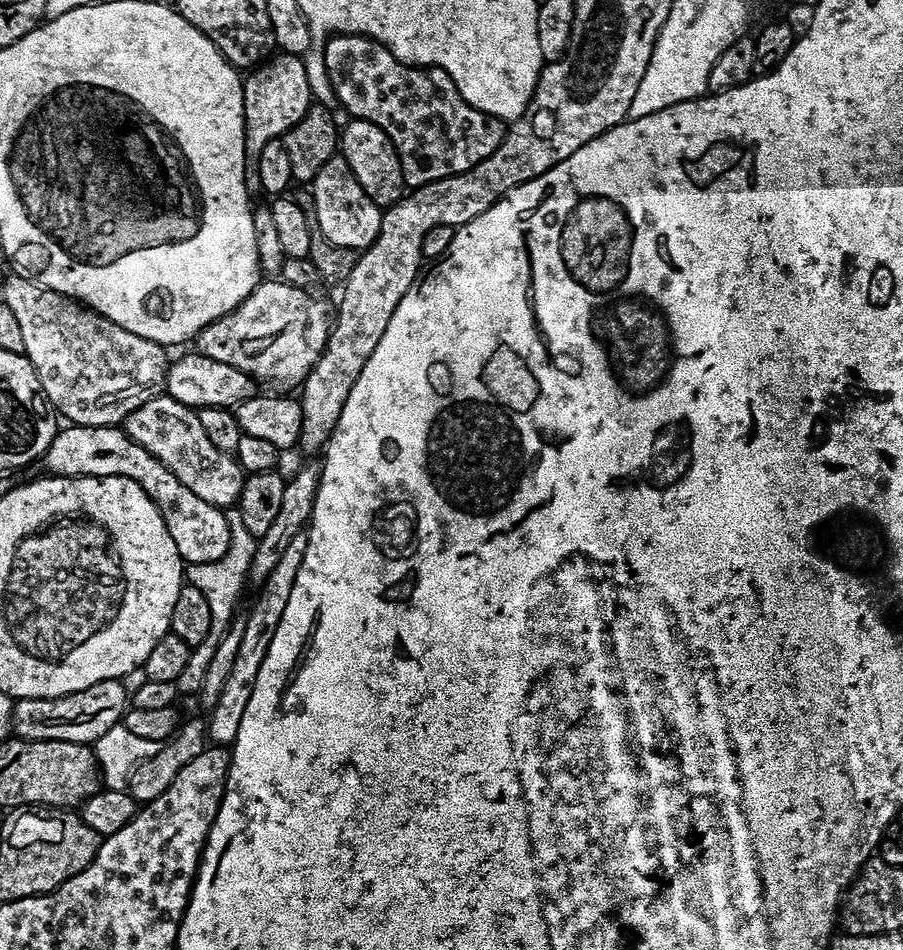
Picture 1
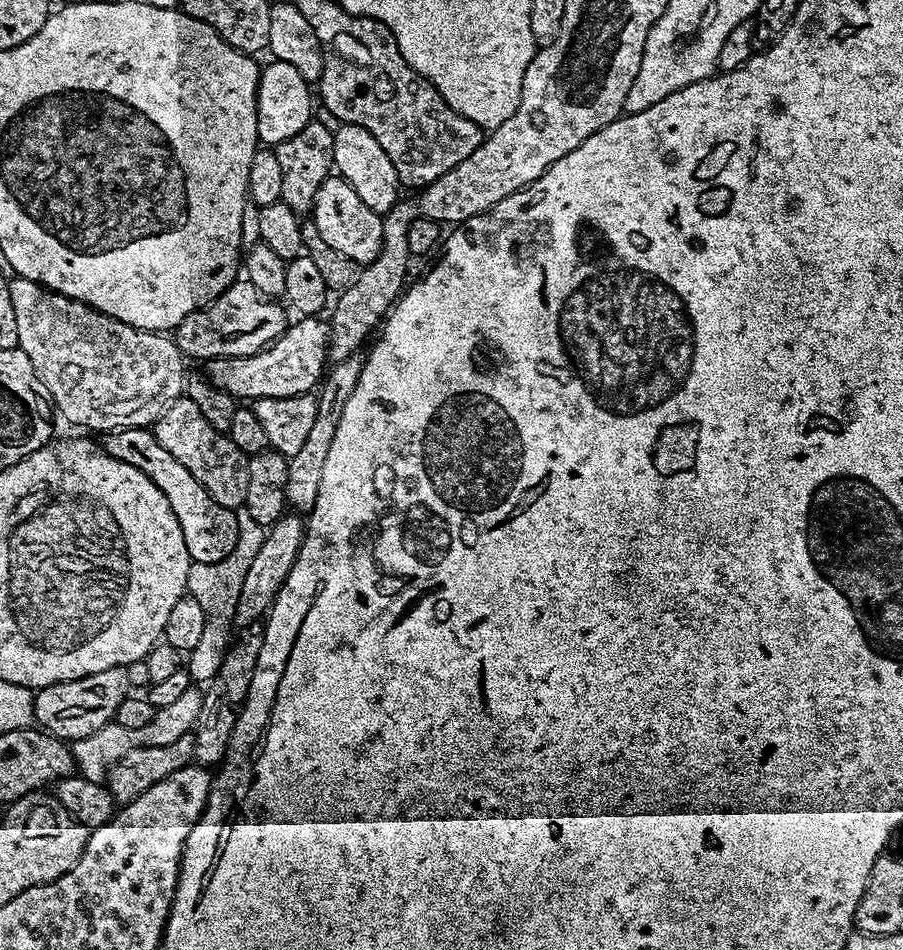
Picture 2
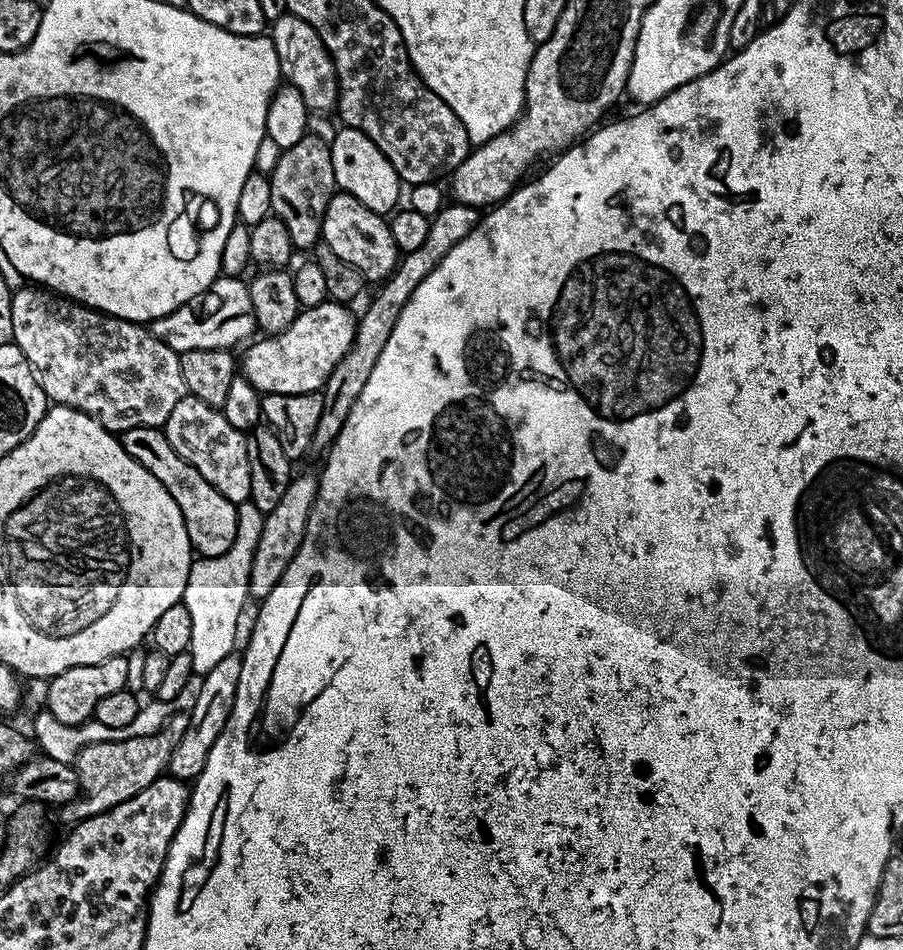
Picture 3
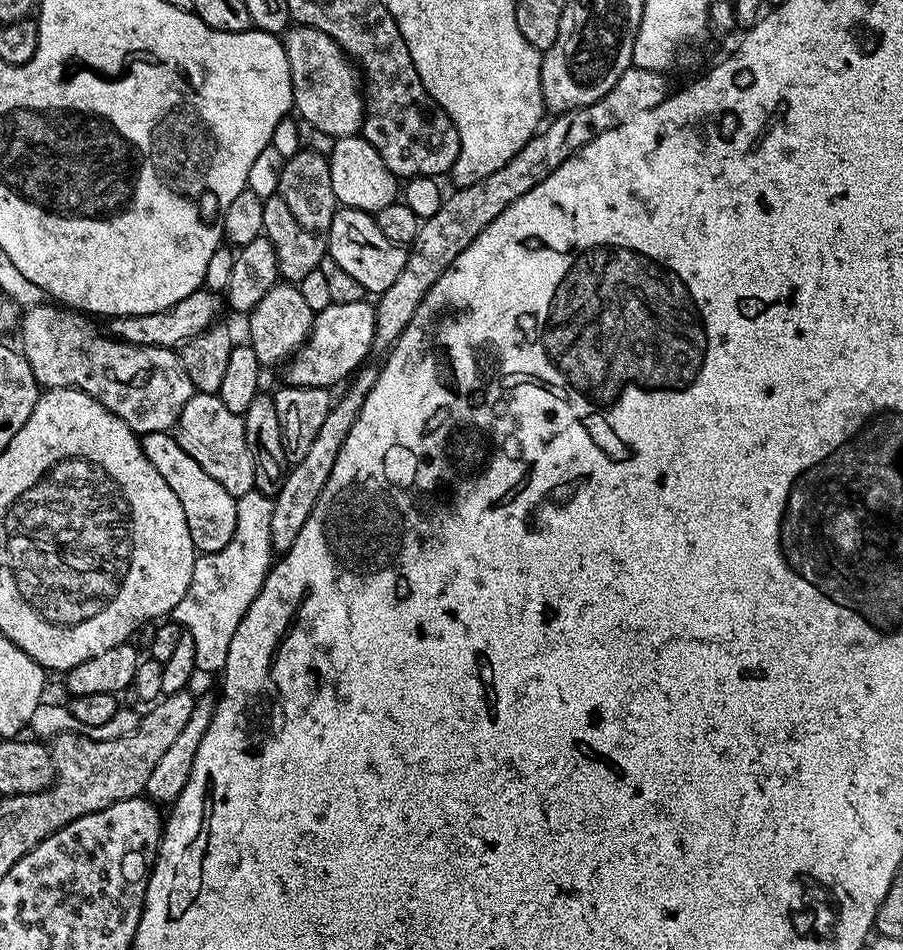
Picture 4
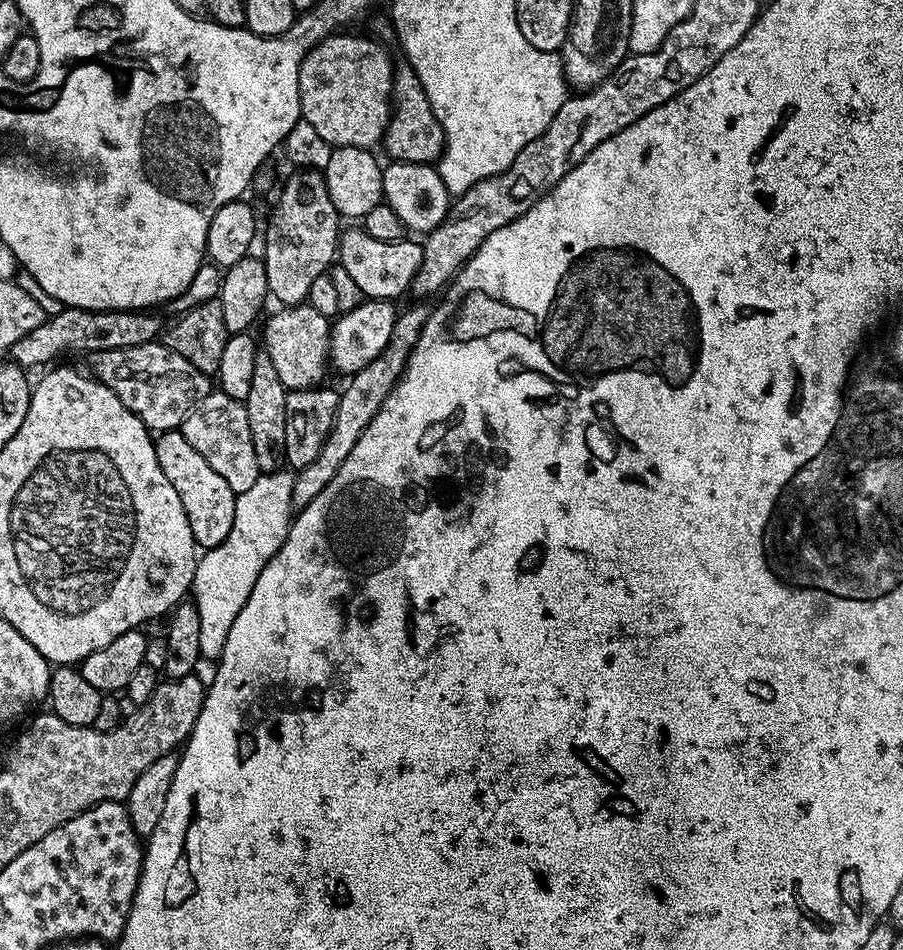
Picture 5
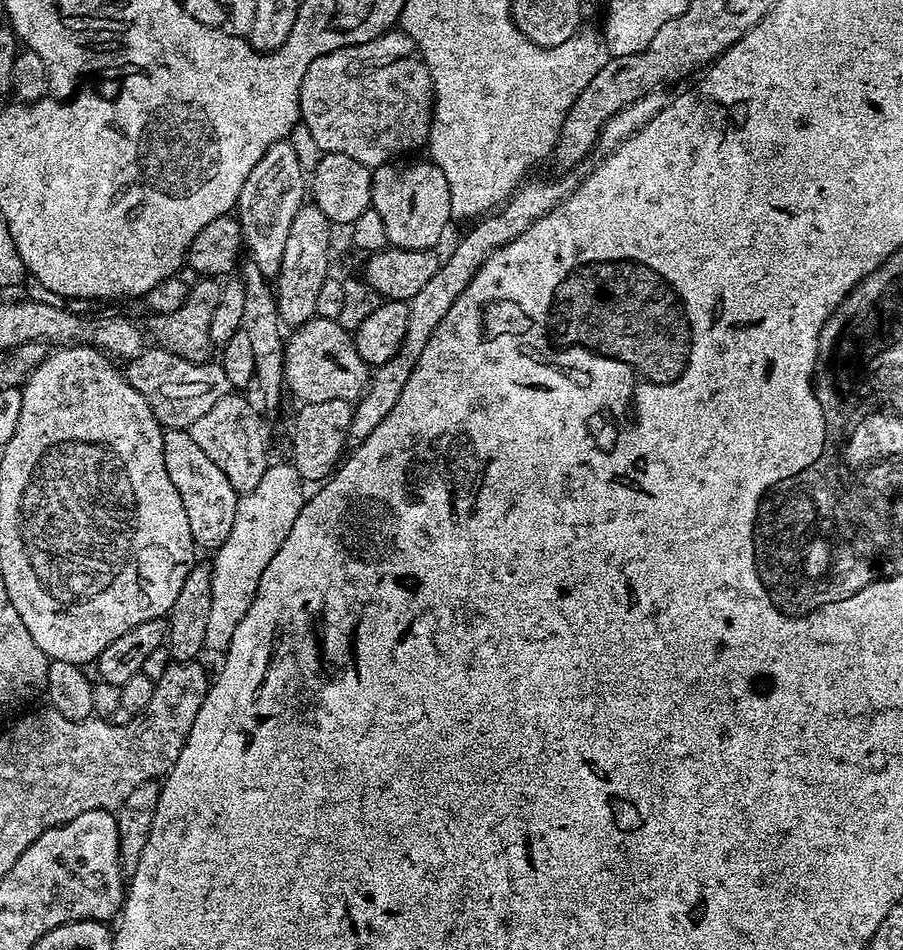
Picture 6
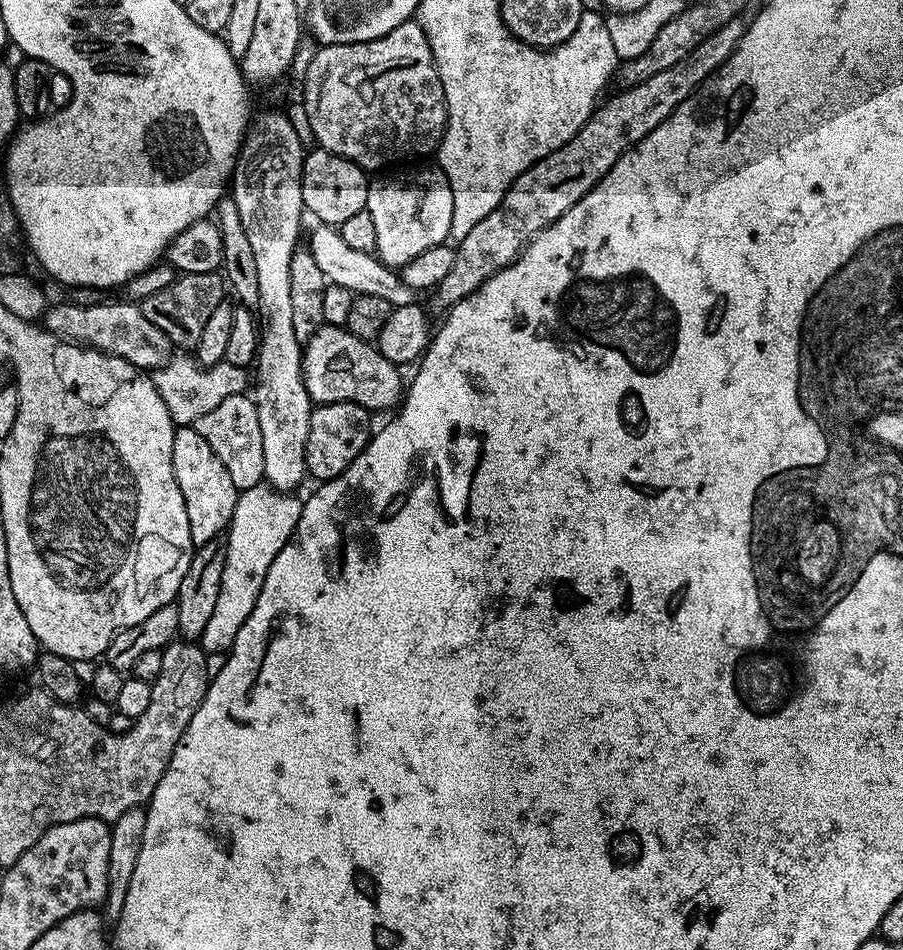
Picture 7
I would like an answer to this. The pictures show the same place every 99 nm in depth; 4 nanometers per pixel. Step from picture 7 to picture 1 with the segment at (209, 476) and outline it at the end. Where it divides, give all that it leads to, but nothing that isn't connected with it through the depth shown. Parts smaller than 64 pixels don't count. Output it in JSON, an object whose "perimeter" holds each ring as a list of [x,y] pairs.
{"perimeter":[[[72,424],[64,426],[57,431],[56,437],[50,442],[50,446],[44,451],[42,464],[47,471],[54,476],[125,476],[142,486],[146,494],[158,506],[166,526],[170,530],[170,538],[174,538],[174,546],[178,546],[178,554],[183,558],[185,565],[205,564],[206,562],[218,562],[222,554],[226,554],[226,546],[230,546],[230,526],[224,517],[225,509],[216,508],[213,504],[202,502],[194,490],[182,486],[178,478],[150,450],[138,446],[120,426],[86,426],[85,424]]]}

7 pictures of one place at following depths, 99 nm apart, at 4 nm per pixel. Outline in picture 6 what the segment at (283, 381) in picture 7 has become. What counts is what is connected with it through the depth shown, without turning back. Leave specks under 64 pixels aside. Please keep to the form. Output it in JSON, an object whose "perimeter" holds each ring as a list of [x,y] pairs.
{"perimeter":[[[280,140],[262,158],[258,158],[258,166],[250,170],[250,178],[242,186],[240,196],[236,200],[240,229],[244,235],[244,248],[254,262],[258,262],[258,270],[269,278],[280,273],[282,250],[286,248],[286,234],[290,234],[290,225],[294,222],[294,214],[298,214],[306,200],[306,172],[298,164],[297,155],[288,140]]]}

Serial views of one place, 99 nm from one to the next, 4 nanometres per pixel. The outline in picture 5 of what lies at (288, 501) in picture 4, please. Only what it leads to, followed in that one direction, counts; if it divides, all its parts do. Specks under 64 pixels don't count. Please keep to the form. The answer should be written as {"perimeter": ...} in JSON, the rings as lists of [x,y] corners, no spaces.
{"perimeter":[[[416,302],[413,308],[408,308],[405,312],[403,309],[394,322],[394,331],[390,333],[390,342],[386,342],[386,350],[382,350],[382,354],[378,354],[378,358],[374,358],[370,366],[362,366],[362,370],[351,373],[349,380],[352,381],[340,392],[338,410],[334,414],[334,426],[330,426],[330,434],[322,450],[318,452],[318,458],[314,458],[310,466],[299,469],[294,475],[293,509],[299,510],[310,502],[314,502],[314,498],[318,498],[318,494],[322,494],[322,490],[330,486],[334,474],[342,470],[342,462],[350,458],[350,450],[354,450],[358,438],[362,438],[366,426],[374,422],[374,414],[382,410],[382,402],[386,402],[390,390],[394,390],[394,386],[400,381],[400,375],[404,372],[406,362],[428,321],[430,308],[429,305],[424,304],[427,303]]]}

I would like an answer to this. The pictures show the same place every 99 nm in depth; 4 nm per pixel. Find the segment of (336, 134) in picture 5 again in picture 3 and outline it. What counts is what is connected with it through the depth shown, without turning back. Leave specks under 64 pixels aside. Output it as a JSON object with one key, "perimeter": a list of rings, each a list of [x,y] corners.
{"perimeter":[[[285,14],[277,20],[271,21],[270,35],[274,42],[274,50],[278,50],[281,77],[286,81],[287,87],[298,90],[309,113],[331,113],[336,106],[338,78],[334,70],[334,62],[314,26],[310,22],[302,22],[302,18]]]}

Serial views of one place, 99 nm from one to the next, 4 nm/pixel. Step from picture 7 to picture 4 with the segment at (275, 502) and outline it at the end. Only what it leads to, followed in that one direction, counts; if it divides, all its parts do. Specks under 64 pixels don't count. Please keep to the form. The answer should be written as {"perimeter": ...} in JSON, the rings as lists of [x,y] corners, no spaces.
{"perimeter":[[[255,490],[239,497],[236,501],[236,529],[234,538],[217,552],[197,555],[190,586],[174,610],[175,623],[194,638],[196,669],[190,674],[187,691],[197,698],[209,695],[213,689],[214,676],[223,673],[226,654],[230,654],[230,638],[238,630],[238,622],[246,614],[250,602],[262,590],[268,570],[274,563],[270,542],[270,516],[273,497]]]}

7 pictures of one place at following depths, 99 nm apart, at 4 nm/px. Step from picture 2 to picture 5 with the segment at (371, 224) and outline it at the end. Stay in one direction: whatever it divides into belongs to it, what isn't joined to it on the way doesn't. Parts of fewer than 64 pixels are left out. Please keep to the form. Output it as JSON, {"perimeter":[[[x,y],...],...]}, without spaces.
{"perimeter":[[[345,227],[340,234],[338,264],[350,273],[354,282],[358,282],[365,297],[396,302],[403,292],[407,293],[411,289],[414,274],[418,274],[418,266],[422,264],[423,249],[424,245],[419,239],[378,242],[378,238],[370,238],[370,234],[366,234],[363,227]]]}

